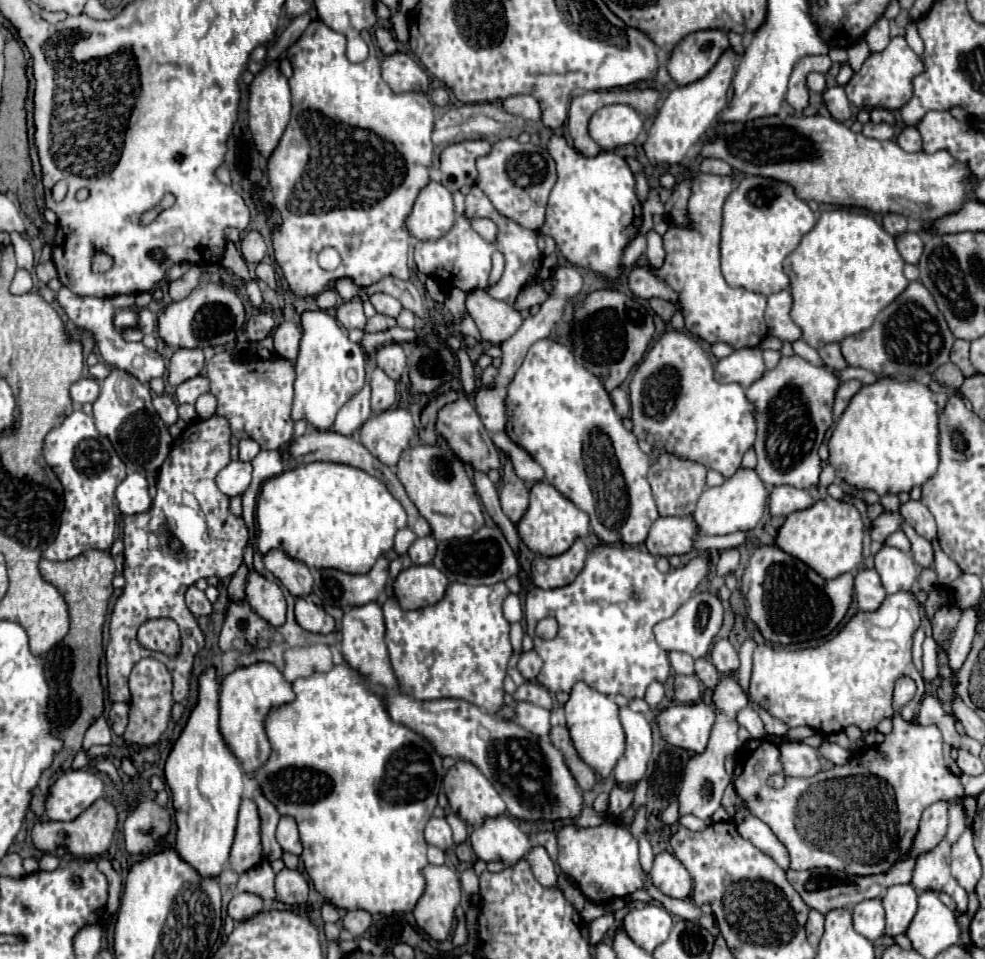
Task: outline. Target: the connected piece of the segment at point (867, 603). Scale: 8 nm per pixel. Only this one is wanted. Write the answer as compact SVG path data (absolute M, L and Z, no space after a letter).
M860 568L854 576L854 594L856 594L860 610L864 612L876 610L886 598L878 572L870 568Z

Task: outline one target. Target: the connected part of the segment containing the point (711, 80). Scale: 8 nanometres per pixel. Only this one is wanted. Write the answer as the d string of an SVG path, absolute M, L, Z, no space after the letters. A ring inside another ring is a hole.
M728 48L720 56L716 66L704 78L688 86L680 86L668 94L662 108L658 110L654 126L650 128L648 140L644 144L644 152L652 164L654 162L666 162L666 164L680 162L686 156L686 152L704 136L704 132L714 124L714 120L726 106L726 92L730 88L734 68L736 68L736 52Z

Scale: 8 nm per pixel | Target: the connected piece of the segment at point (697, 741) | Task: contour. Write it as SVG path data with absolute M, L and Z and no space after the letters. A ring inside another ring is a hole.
M676 704L660 712L658 728L662 738L692 752L702 752L708 744L714 724L714 708L710 704Z

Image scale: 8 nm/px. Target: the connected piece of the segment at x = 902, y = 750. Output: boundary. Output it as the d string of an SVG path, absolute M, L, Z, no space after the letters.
M900 676L894 684L892 706L894 706L894 728L886 736L880 746L862 748L856 756L850 758L844 766L834 766L830 770L820 770L812 778L786 778L784 788L774 790L766 784L770 774L782 770L778 760L778 746L766 740L748 740L736 758L734 768L734 788L740 800L750 804L754 816L758 816L764 824L770 826L774 836L786 846L790 856L792 870L808 870L808 868L832 868L844 870L846 874L868 876L874 872L886 872L894 860L898 860L910 848L916 832L920 816L926 804L934 804L946 800L950 808L960 808L964 794L964 786L958 776L954 776L942 758L942 734L936 726L920 726L900 718L900 708L912 700L916 694L916 686L908 676Z

